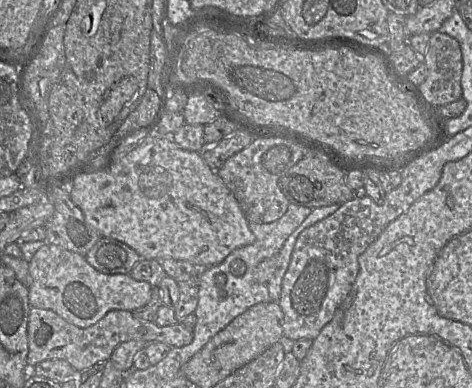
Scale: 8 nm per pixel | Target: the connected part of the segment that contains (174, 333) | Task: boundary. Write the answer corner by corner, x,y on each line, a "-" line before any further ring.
31,308
28,322
28,370
45,360
62,359
76,372
81,372
97,362
110,360
118,345
131,340
145,343
161,342
171,348
177,348
192,342
193,331
186,329
180,323
160,327
154,322
139,320
132,312
125,310
111,310
94,325
80,328
67,322
52,310

